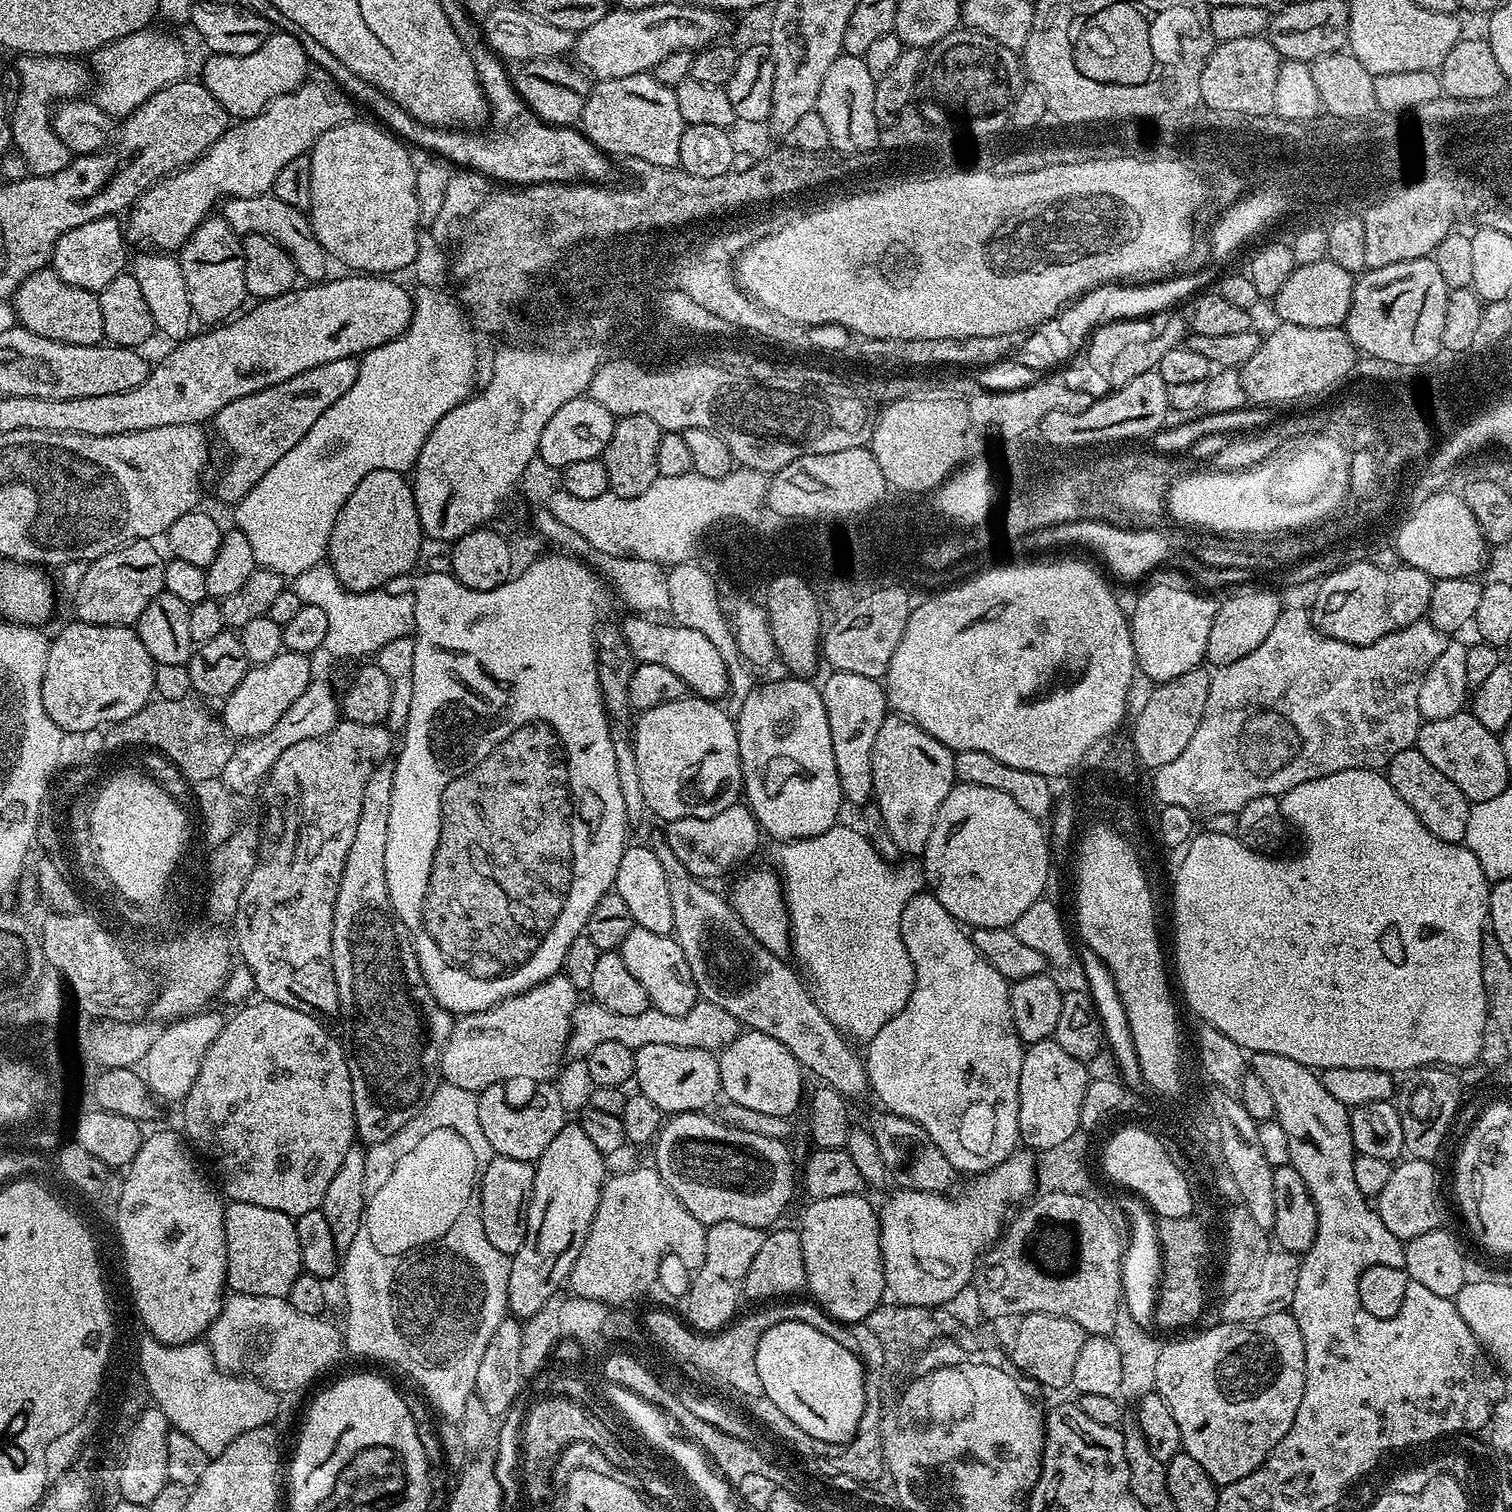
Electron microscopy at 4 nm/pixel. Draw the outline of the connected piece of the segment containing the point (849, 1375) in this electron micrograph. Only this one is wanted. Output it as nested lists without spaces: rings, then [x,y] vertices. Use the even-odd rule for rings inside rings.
[[[779,1320],[760,1335],[756,1344],[756,1362],[758,1378],[762,1378],[763,1394],[798,1430],[810,1434],[810,1438],[818,1438],[833,1446],[843,1446],[855,1436],[858,1422],[864,1419],[864,1379],[866,1369],[860,1365],[861,1357],[852,1352],[842,1342],[834,1342],[834,1338],[826,1338],[822,1330],[814,1330],[814,1326],[806,1326],[806,1322],[797,1320]]]

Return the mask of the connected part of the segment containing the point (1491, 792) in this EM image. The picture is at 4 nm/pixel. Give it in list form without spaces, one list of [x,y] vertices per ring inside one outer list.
[[[1461,710],[1458,714],[1450,714],[1450,718],[1424,720],[1414,746],[1440,773],[1446,774],[1446,778],[1450,778],[1450,782],[1454,782],[1454,786],[1458,786],[1458,790],[1462,790],[1462,794],[1472,804],[1487,802],[1510,787],[1510,769],[1506,766],[1506,754],[1500,745],[1500,736],[1486,730],[1486,726],[1482,726],[1482,722],[1478,722],[1478,718],[1474,718],[1471,711]]]

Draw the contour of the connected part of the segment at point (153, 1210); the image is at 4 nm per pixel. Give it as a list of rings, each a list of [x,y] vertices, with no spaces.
[[[176,1132],[145,1135],[138,1154],[123,1173],[122,1194],[114,1204],[122,1268],[124,1266],[124,1272],[128,1275],[128,1288],[132,1291],[136,1312],[140,1315],[141,1322],[148,1327],[147,1335],[151,1339],[173,1346],[199,1341],[207,1333],[214,1318],[218,1318],[226,1299],[228,1275],[224,1229],[225,1201],[214,1187],[213,1181],[208,1181],[200,1173],[193,1149],[185,1143],[181,1133]]]

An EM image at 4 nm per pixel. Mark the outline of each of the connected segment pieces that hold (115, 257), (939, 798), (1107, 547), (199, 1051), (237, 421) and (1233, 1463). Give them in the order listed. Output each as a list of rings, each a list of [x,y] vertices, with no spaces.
[[[103,216],[94,222],[86,222],[86,226],[74,226],[74,230],[66,230],[66,234],[58,238],[52,247],[50,266],[58,278],[62,278],[62,282],[70,282],[70,286],[98,294],[110,286],[110,282],[114,282],[120,272],[125,271],[130,260],[129,245],[126,243],[125,229],[118,221],[116,216]]]
[[[899,714],[885,716],[878,735],[874,738],[872,751],[872,790],[874,803],[880,808],[886,826],[889,828],[893,840],[902,854],[909,854],[912,858],[919,857],[924,851],[926,842],[930,838],[930,830],[934,826],[934,818],[938,814],[938,806],[946,802],[946,794],[956,787],[958,781],[954,770],[954,753],[938,738],[926,734],[913,720],[907,720]]]
[[[1103,522],[1073,523],[1051,528],[1038,534],[1034,544],[1040,548],[1089,548],[1114,575],[1124,580],[1140,580],[1155,568],[1163,569],[1165,552],[1168,552],[1165,539],[1156,532],[1120,532],[1120,529],[1111,528],[1110,524]]]
[[[205,1010],[173,1020],[157,1031],[154,1046],[150,1046],[146,1054],[148,1073],[143,1077],[153,1096],[161,1101],[182,1102],[186,1094],[190,1094],[190,1086],[194,1086],[194,1078],[198,1078],[198,1070],[202,1066],[202,1058],[206,1050],[210,1050],[214,1038],[218,1038],[218,1034],[224,1029],[222,1016],[212,1011]]]
[[[355,356],[346,358],[334,358],[334,362],[322,362],[322,366],[314,366],[294,378],[290,378],[281,384],[275,384],[269,388],[263,388],[260,392],[255,392],[249,396],[238,398],[214,417],[216,424],[216,436],[224,443],[224,448],[232,457],[228,460],[228,465],[224,468],[224,477],[220,480],[220,496],[229,506],[240,503],[246,494],[354,386],[354,378],[358,378],[360,361]]]
[[[1291,1311],[1279,1312],[1278,1314],[1266,1314],[1266,1318],[1258,1318],[1250,1322],[1230,1322],[1229,1324],[1216,1322],[1213,1328],[1208,1328],[1205,1332],[1195,1332],[1193,1331],[1191,1334],[1188,1334],[1193,1334],[1193,1336],[1188,1336],[1185,1340],[1172,1340],[1169,1344],[1167,1342],[1161,1343],[1160,1353],[1158,1354],[1155,1391],[1160,1393],[1160,1397],[1164,1399],[1166,1406],[1170,1406],[1170,1414],[1174,1414],[1174,1422],[1178,1422],[1182,1451],[1190,1454],[1190,1458],[1195,1458],[1202,1465],[1202,1470],[1206,1470],[1206,1474],[1210,1474],[1210,1478],[1216,1485],[1223,1486],[1230,1482],[1238,1482],[1238,1478],[1246,1478],[1251,1472],[1258,1470],[1258,1466],[1270,1454],[1270,1450],[1274,1450],[1274,1446],[1278,1446],[1278,1442],[1282,1442],[1286,1430],[1290,1430],[1290,1426],[1294,1422],[1294,1414],[1298,1414],[1298,1405],[1302,1402],[1302,1390],[1306,1386],[1306,1350],[1302,1346],[1302,1330],[1298,1330],[1298,1322],[1292,1317]]]

